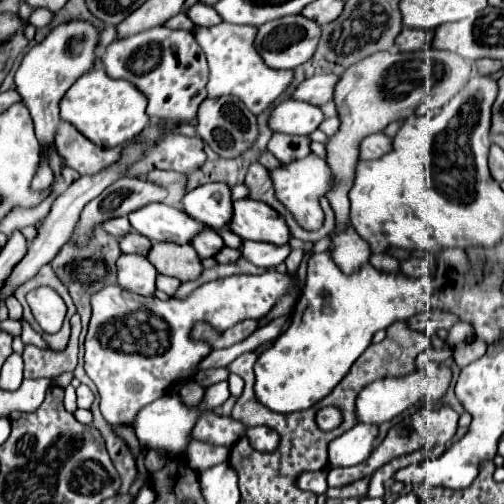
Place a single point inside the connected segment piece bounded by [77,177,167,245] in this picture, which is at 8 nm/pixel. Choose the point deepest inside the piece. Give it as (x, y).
(125, 195)

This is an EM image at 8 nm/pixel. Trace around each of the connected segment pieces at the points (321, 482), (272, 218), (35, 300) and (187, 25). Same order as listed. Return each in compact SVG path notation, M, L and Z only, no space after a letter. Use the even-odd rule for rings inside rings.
M307 471L307 473L301 473L297 479L297 487L303 489L303 491L313 491L317 495L325 493L327 491L327 471Z
M251 199L233 201L233 217L227 229L237 233L241 239L267 241L275 245L285 245L289 241L289 229L285 221L267 205Z
M29 293L27 301L31 305L37 323L45 333L57 333L61 329L65 317L65 303L61 297L47 299L47 297L33 297L33 293Z
M179 13L175 17L171 17L167 23L163 23L165 27L171 27L171 29L185 29L185 31L191 31L195 25L191 23L191 19L185 15L185 13Z

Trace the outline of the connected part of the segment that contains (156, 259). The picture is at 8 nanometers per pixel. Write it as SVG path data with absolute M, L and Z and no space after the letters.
M153 243L147 259L163 275L177 277L179 281L191 281L203 271L201 259L191 245L177 243Z

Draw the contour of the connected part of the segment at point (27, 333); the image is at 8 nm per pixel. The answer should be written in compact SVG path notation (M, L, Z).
M21 319L21 339L23 339L23 343L31 343L31 345L37 345L37 347L43 347L43 349L47 349L47 343L43 341L43 337L37 333L37 331L33 331L33 327L29 325L29 323L25 323L25 319Z

